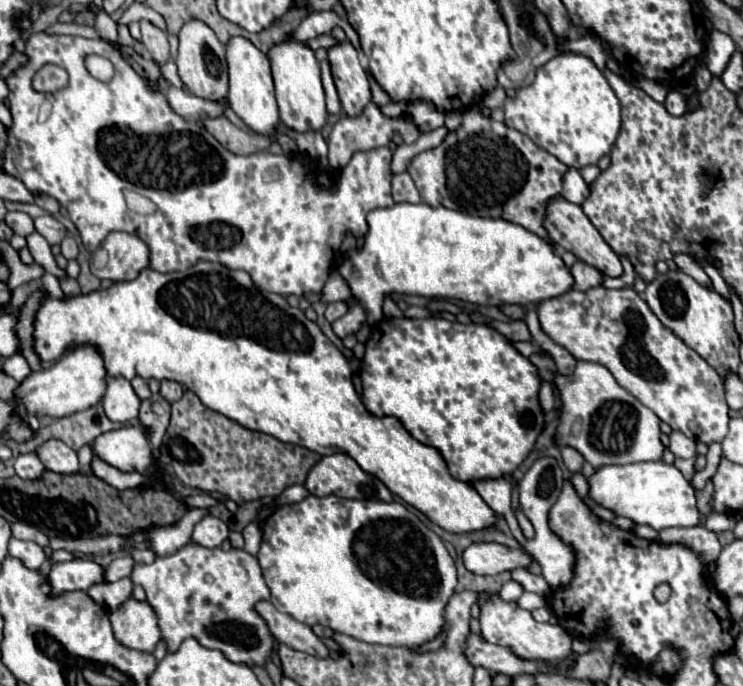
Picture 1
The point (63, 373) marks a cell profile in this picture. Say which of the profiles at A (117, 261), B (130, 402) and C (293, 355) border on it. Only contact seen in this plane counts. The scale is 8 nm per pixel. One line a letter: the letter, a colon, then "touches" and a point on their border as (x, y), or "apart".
A: apart
B: touches (104, 390)
C: touches (99, 354)

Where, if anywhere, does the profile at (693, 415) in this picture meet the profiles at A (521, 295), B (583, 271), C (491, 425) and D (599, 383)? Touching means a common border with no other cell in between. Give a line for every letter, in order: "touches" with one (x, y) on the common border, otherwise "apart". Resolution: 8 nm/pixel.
A: touches (554, 297)
B: touches (587, 289)
C: apart
D: touches (622, 386)

